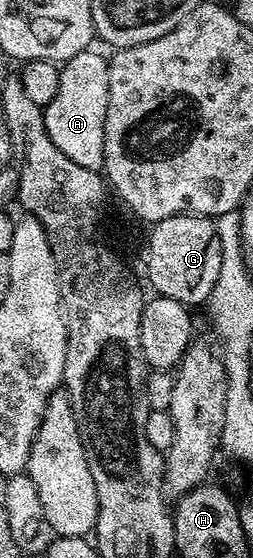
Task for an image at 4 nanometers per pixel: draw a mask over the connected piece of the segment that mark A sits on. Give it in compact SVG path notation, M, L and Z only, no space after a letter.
M87 50L76 54L71 60L65 61L65 63L61 65L62 73L60 74L60 86L56 89L56 98L52 98L52 102L48 102L48 106L44 110L44 126L48 130L48 138L52 138L56 150L60 150L60 154L67 156L71 165L77 166L82 170L90 170L86 168L101 169L106 162L104 158L104 118L108 114L108 60L105 55L102 57L100 53L94 51L95 50Z

